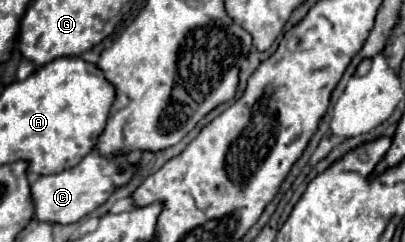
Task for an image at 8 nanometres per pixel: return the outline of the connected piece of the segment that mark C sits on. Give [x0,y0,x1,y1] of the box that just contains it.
[32,148,138,224]

